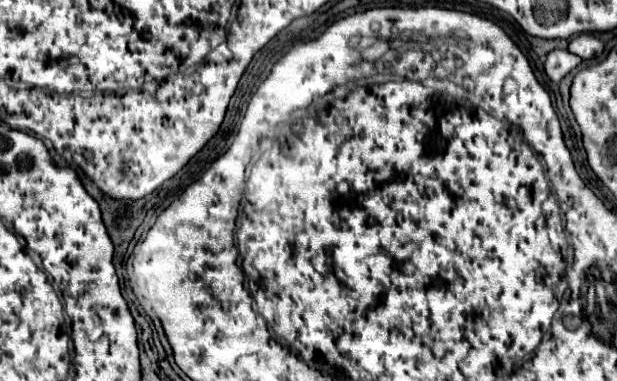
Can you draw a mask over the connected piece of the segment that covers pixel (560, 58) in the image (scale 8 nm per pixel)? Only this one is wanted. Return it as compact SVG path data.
M554 49L554 51L550 51L548 55L546 55L546 61L544 61L544 71L546 71L546 75L552 79L552 81L556 81L556 83L560 83L560 79L564 77L564 75L568 75L576 65L580 65L580 57L578 55L572 55L570 51L566 51L566 49Z

